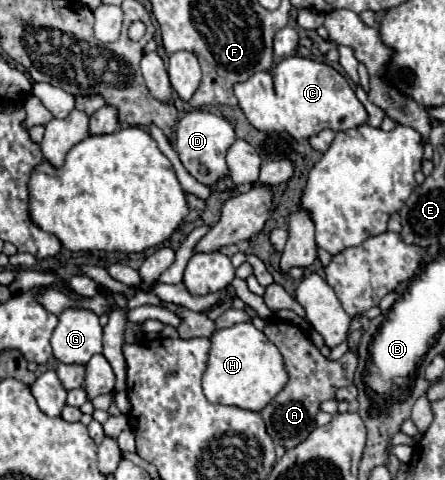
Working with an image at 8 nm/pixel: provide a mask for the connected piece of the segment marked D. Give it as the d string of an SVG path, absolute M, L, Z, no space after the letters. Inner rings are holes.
M203 110L187 112L175 126L175 150L179 158L185 170L205 186L213 186L219 178L229 174L225 164L225 154L235 140L237 136L233 132L233 126L225 118Z

